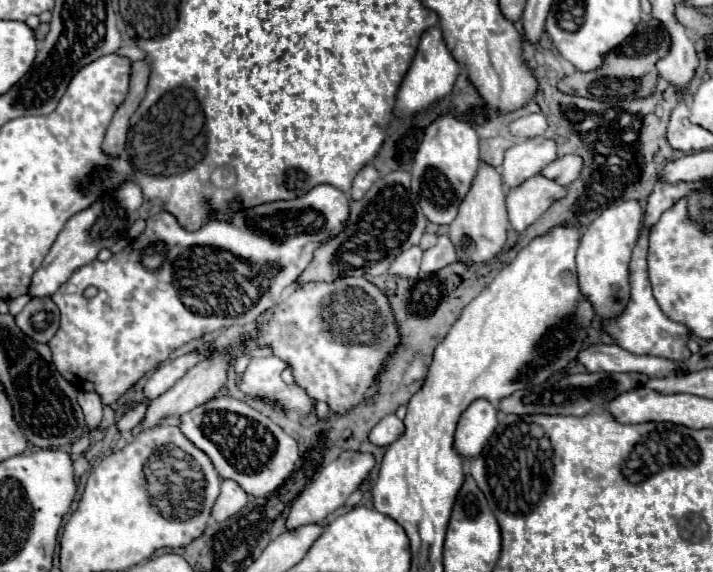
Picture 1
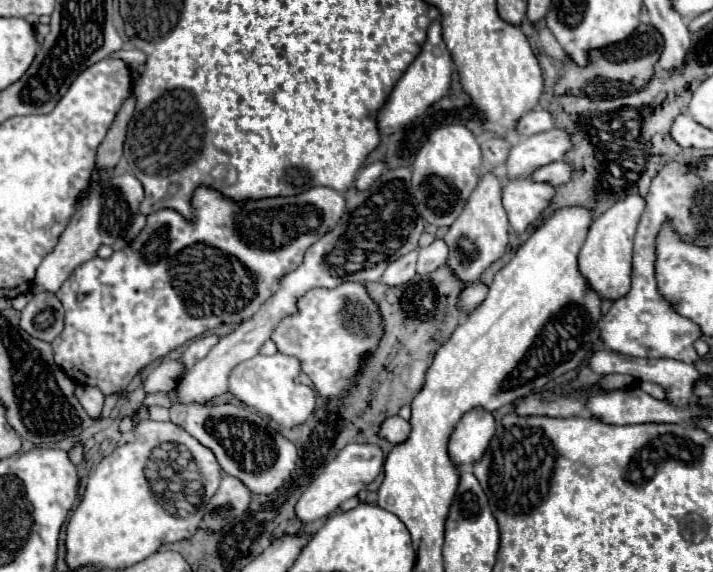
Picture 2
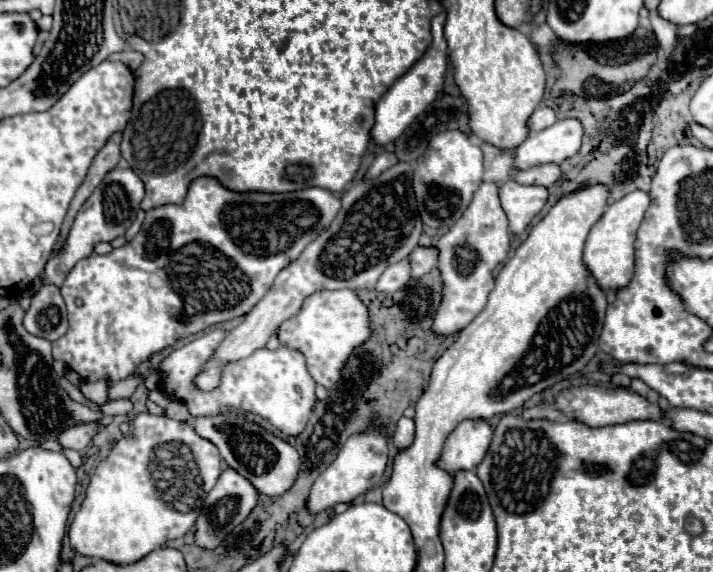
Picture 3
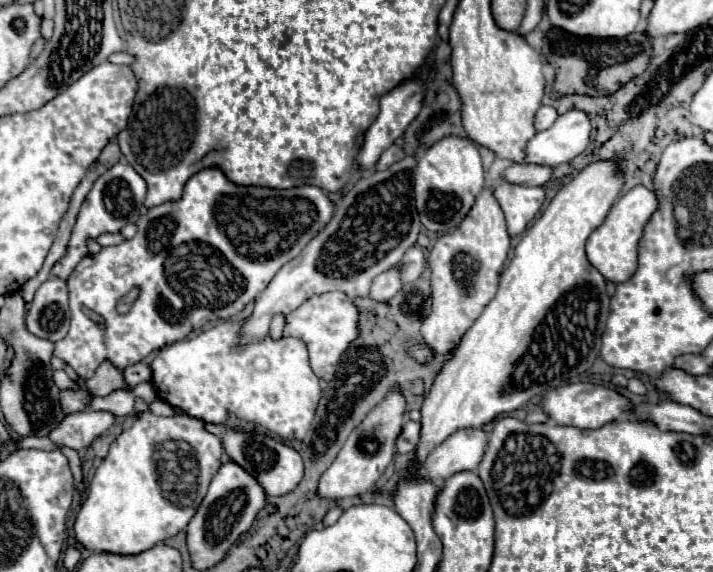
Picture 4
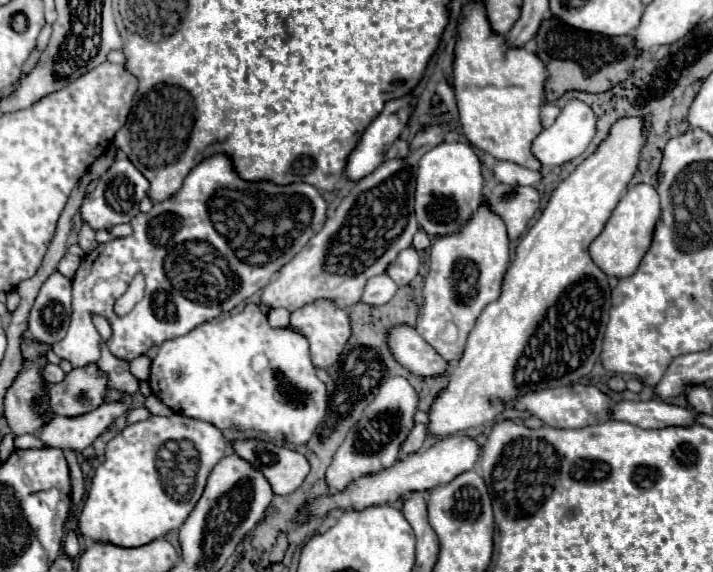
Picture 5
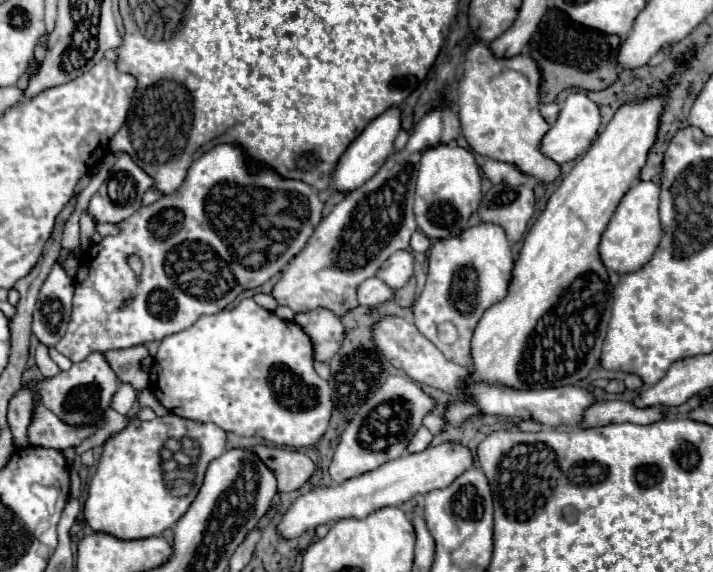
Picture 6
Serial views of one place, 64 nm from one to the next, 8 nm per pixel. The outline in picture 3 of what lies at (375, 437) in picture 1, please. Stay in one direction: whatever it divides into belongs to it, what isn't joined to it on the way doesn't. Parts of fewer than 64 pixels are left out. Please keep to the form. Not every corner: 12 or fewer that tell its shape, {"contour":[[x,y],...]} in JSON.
{"contour":[[400,418],[392,436],[398,450],[414,442],[414,420]]}

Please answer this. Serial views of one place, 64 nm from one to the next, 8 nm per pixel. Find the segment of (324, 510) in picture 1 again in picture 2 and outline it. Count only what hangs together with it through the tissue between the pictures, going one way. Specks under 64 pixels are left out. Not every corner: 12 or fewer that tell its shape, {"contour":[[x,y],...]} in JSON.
{"contour":[[352,442],[315,472],[296,504],[304,524],[330,516],[384,468],[376,444]]}

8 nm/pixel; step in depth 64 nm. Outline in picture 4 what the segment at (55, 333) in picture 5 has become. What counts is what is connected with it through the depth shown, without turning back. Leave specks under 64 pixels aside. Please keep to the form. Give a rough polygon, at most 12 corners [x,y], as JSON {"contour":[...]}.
{"contour":[[50,276],[26,314],[26,328],[58,342],[70,326],[66,282]]}

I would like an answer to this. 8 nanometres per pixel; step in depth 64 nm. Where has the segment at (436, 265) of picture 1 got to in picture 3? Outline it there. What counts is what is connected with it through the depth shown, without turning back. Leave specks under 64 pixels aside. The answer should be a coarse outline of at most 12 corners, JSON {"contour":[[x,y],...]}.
{"contour":[[436,248],[410,252],[410,276],[420,278],[436,266]]}

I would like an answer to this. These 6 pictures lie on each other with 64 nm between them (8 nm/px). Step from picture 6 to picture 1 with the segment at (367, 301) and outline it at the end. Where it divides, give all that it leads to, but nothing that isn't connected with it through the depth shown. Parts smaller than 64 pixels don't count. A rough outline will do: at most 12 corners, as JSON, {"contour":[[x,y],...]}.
{"contour":[[422,248],[402,252],[390,266],[390,276],[416,278]]}

